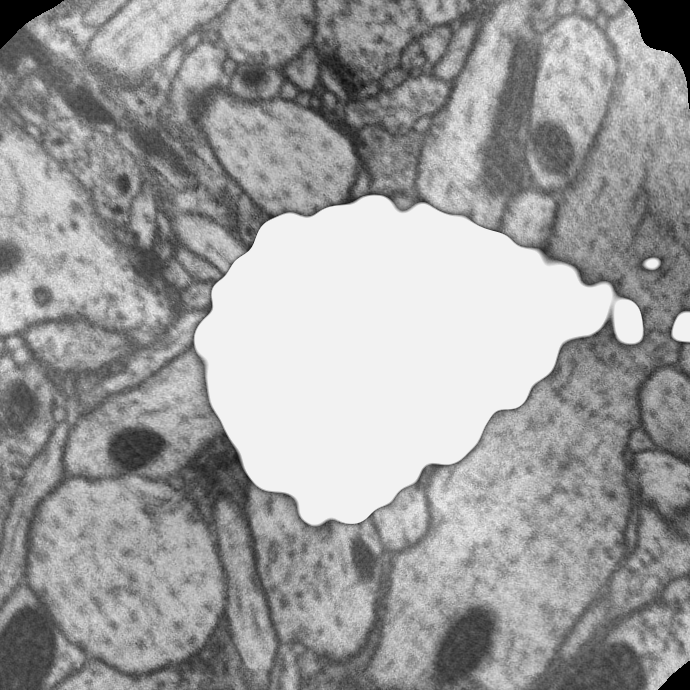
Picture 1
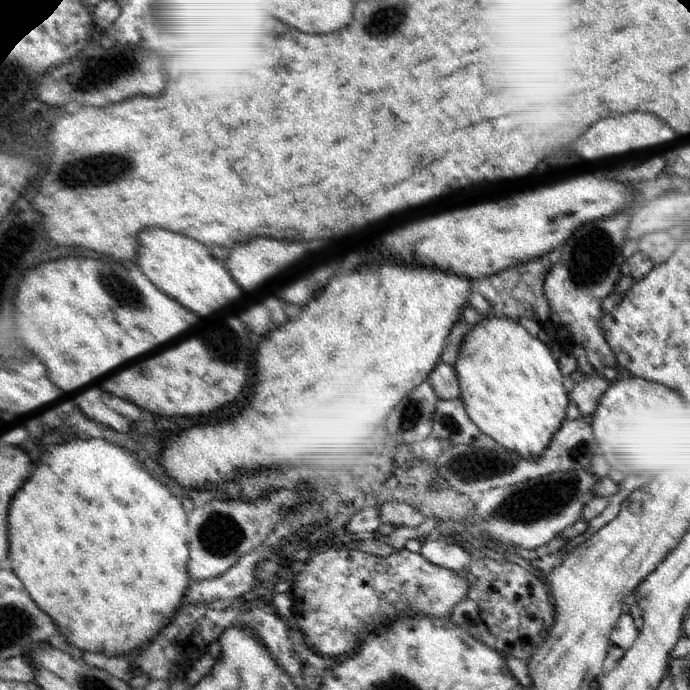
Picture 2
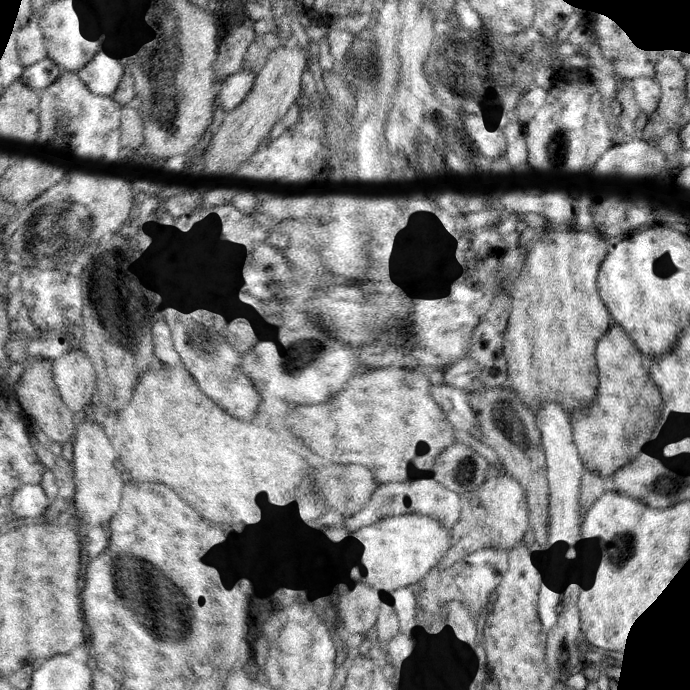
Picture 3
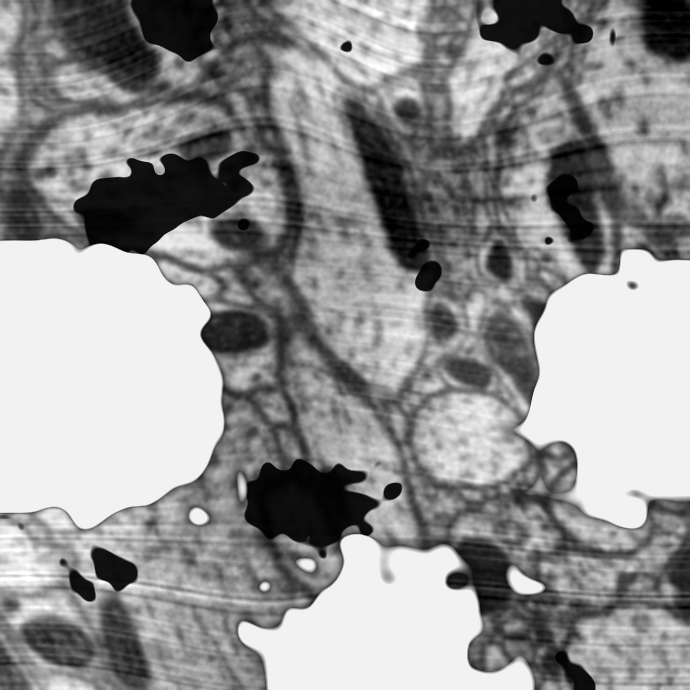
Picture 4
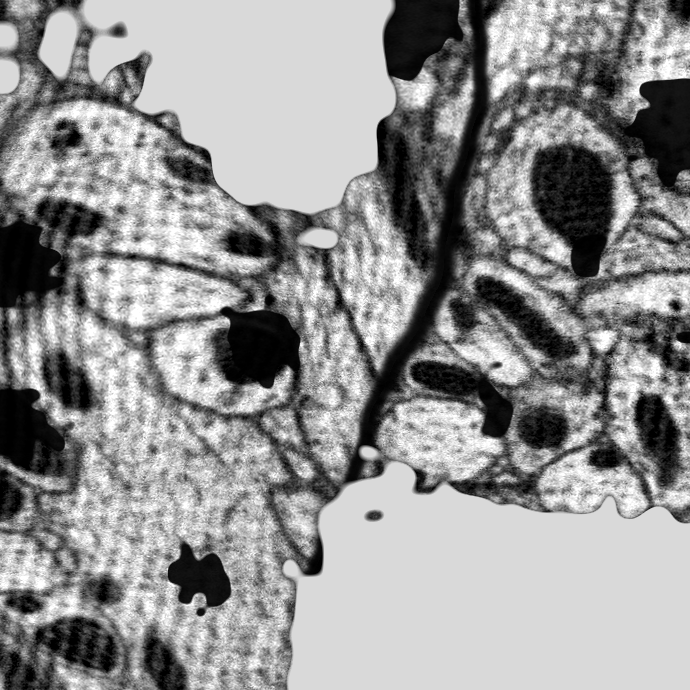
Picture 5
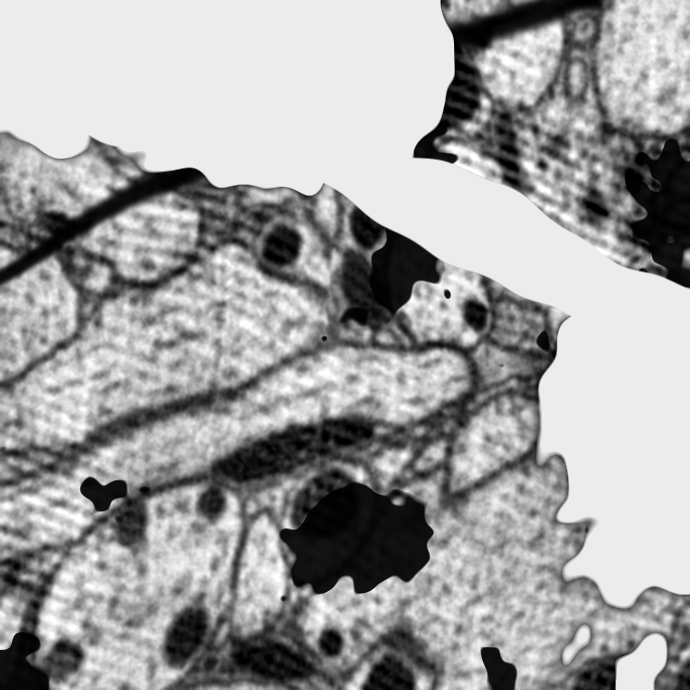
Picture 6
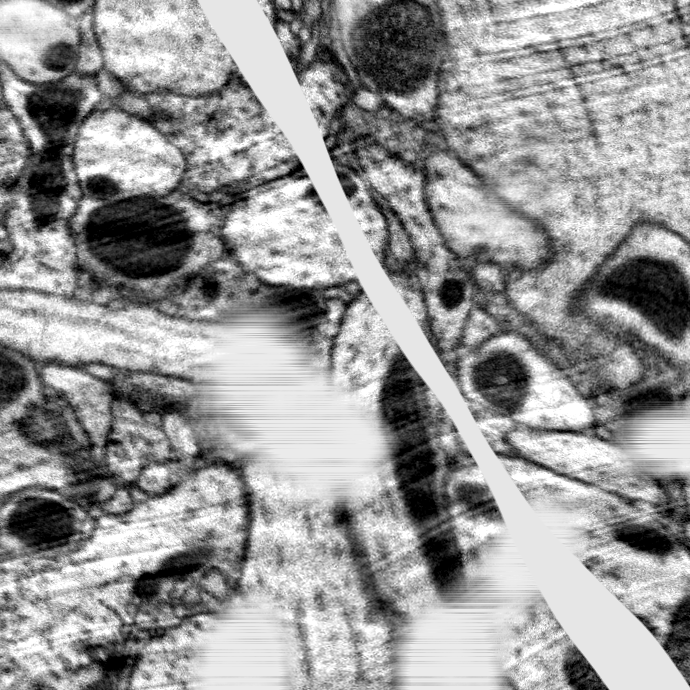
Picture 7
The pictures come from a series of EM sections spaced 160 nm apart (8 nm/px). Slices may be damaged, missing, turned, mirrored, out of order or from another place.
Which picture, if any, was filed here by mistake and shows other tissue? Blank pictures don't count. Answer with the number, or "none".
3

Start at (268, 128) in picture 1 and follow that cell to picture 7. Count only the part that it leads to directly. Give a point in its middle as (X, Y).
(302, 231)

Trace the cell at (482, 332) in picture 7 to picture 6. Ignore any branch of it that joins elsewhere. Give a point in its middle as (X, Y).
(388, 468)

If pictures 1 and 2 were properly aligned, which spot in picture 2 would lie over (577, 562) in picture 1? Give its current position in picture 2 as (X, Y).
(146, 105)

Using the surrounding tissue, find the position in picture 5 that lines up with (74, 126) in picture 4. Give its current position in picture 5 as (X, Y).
(99, 123)

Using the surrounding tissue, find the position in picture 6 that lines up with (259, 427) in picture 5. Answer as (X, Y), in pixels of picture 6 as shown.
(401, 476)

